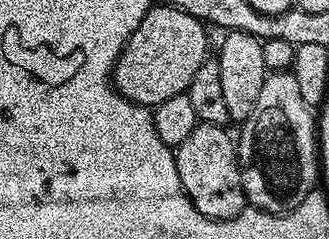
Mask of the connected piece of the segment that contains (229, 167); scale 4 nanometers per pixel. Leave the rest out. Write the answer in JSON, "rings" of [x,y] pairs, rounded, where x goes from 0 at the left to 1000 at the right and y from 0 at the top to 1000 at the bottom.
{"rings":[[[599,510],[590,556],[578,556],[578,573],[565,573],[565,590],[553,590],[553,607],[541,607],[529,623],[535,703],[541,707],[541,741],[553,757],[553,791],[578,824],[590,874],[602,874],[602,891],[641,916],[708,916],[723,908],[723,891],[736,891],[748,862],[729,678],[717,636],[720,586],[711,577],[708,552],[702,565],[693,544],[690,527],[666,531],[663,523]]]}

